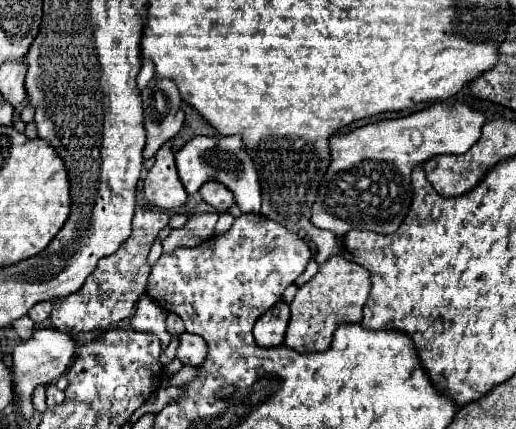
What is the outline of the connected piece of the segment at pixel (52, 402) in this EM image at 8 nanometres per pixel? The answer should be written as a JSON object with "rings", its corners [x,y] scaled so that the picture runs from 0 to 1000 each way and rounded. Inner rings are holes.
{"rings":[[[97,893],[93,902],[89,902],[89,939],[93,939],[93,949],[109,949],[109,944],[116,944],[124,935],[124,916],[105,897],[105,893]]]}

